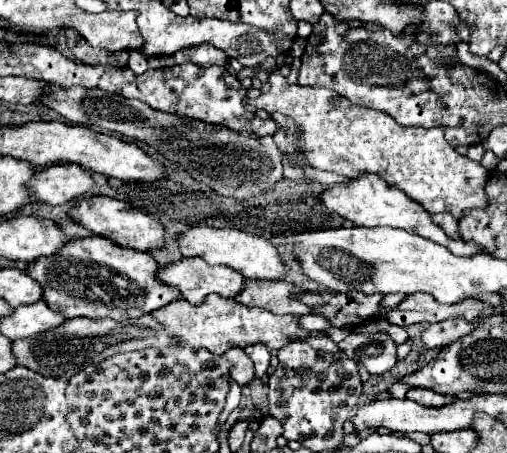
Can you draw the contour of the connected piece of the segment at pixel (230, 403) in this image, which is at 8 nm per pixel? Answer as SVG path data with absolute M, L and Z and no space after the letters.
M229 378L229 392L226 398L226 404L219 418L218 425L214 430L217 435L219 435L220 431L222 430L222 427L225 424L230 413L239 406L241 396L242 388L235 380Z

